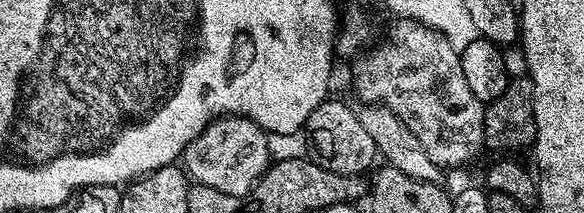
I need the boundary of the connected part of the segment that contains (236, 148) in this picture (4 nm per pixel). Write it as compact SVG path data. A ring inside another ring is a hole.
M238 115L214 119L202 134L188 142L182 156L182 166L196 183L218 189L218 193L245 195L270 166L268 139L265 131L249 119Z

